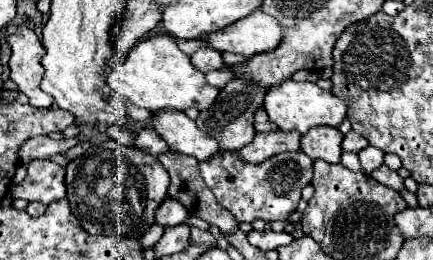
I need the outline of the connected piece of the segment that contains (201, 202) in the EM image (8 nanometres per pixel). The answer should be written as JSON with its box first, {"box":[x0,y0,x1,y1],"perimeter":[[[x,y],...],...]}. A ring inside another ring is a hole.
{"box":[158,150,238,234],"perimeter":[[[170,150],[170,152],[164,152],[164,154],[158,154],[158,160],[166,168],[166,172],[170,174],[170,180],[172,180],[170,186],[168,186],[168,196],[180,200],[186,206],[188,214],[194,214],[194,216],[206,220],[208,224],[216,224],[220,228],[220,232],[224,232],[224,234],[238,230],[238,222],[234,220],[234,216],[228,210],[224,210],[222,206],[218,206],[214,194],[204,184],[202,176],[200,176],[200,168],[198,168],[198,160],[196,158],[186,156],[186,154],[178,154],[178,152]]]}

